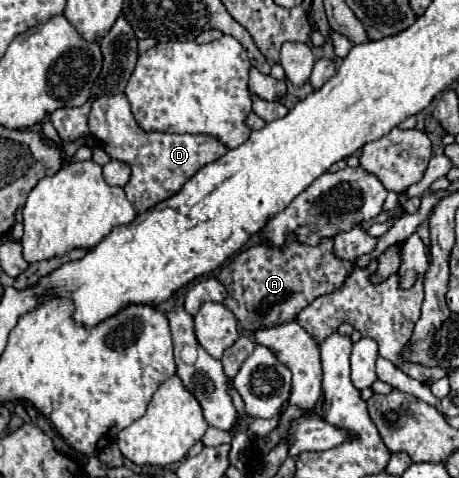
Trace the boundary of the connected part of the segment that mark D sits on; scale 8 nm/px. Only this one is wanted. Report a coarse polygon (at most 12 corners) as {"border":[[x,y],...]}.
{"border":[[125,94],[101,96],[89,132],[131,166],[137,214],[227,148],[211,136],[143,132]]}

